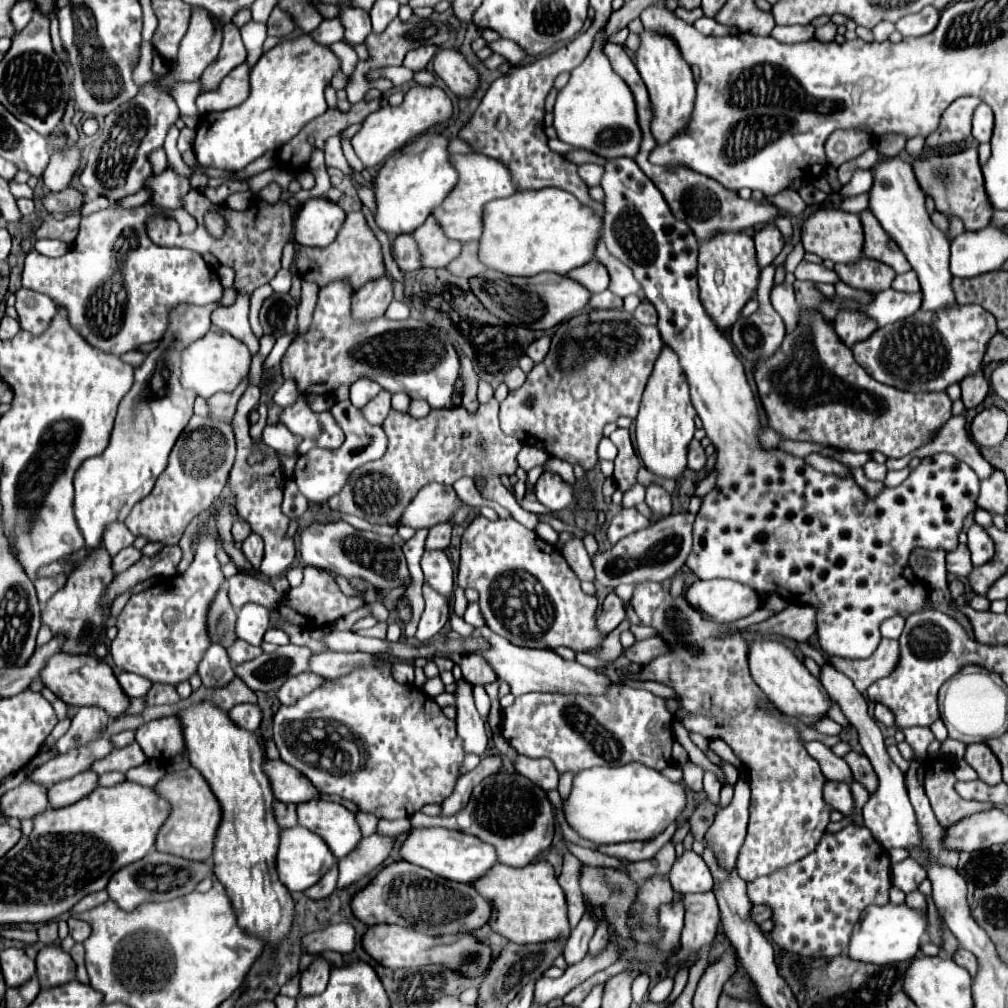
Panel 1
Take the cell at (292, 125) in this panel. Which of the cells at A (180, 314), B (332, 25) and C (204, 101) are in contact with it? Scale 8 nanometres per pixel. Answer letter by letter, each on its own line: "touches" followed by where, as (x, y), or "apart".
A: apart
B: touches (317, 42)
C: touches (238, 104)

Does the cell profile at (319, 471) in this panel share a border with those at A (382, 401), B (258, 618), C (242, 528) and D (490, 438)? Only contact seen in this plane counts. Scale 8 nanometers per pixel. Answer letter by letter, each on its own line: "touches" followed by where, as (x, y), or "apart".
A: touches (367, 420)
B: apart
C: apart
D: touches (362, 464)

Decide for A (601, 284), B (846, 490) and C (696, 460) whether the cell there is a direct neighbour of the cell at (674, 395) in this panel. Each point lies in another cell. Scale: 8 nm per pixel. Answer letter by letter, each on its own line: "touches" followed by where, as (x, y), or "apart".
A: apart
B: touches (685, 377)
C: touches (687, 454)

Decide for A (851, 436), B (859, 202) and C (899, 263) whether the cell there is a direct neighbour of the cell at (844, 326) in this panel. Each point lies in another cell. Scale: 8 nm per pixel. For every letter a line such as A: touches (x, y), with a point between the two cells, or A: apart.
A: touches (839, 338)
B: apart
C: apart

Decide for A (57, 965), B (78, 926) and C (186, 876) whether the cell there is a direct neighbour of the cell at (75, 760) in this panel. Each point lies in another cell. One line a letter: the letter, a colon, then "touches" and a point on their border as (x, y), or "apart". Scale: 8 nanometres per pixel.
A: apart
B: apart
C: apart

